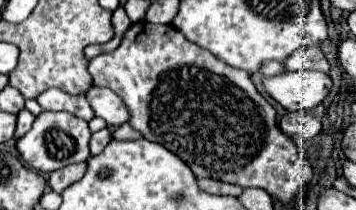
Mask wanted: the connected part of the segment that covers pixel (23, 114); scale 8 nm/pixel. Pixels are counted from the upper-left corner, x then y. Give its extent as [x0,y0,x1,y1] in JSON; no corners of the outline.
[16,108,34,138]

